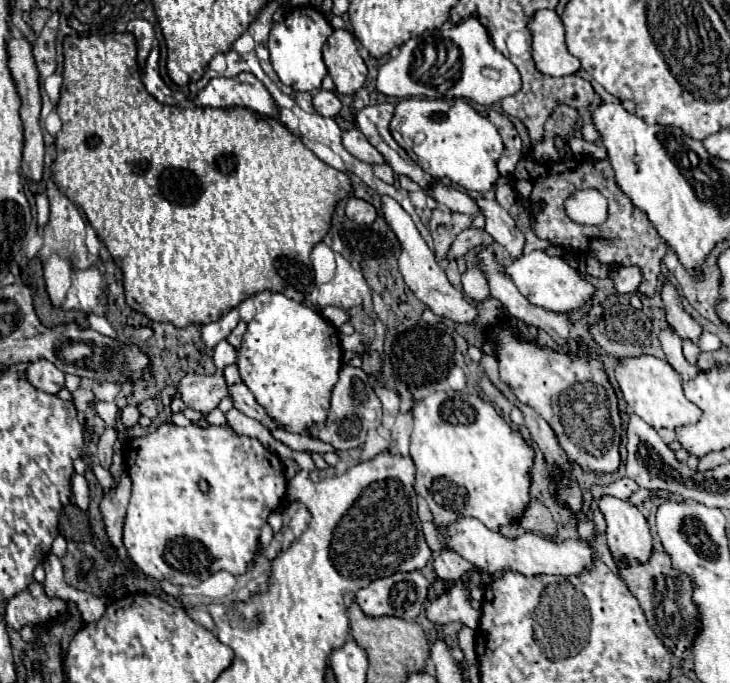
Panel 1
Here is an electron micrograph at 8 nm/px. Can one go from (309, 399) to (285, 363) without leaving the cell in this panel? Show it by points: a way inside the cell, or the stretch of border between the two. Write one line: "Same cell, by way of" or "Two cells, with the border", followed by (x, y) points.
Same cell, by way of (308, 400)

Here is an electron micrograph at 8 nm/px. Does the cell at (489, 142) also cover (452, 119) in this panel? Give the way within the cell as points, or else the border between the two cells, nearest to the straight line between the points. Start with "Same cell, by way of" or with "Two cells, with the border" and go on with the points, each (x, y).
Same cell, by way of (481, 141)

